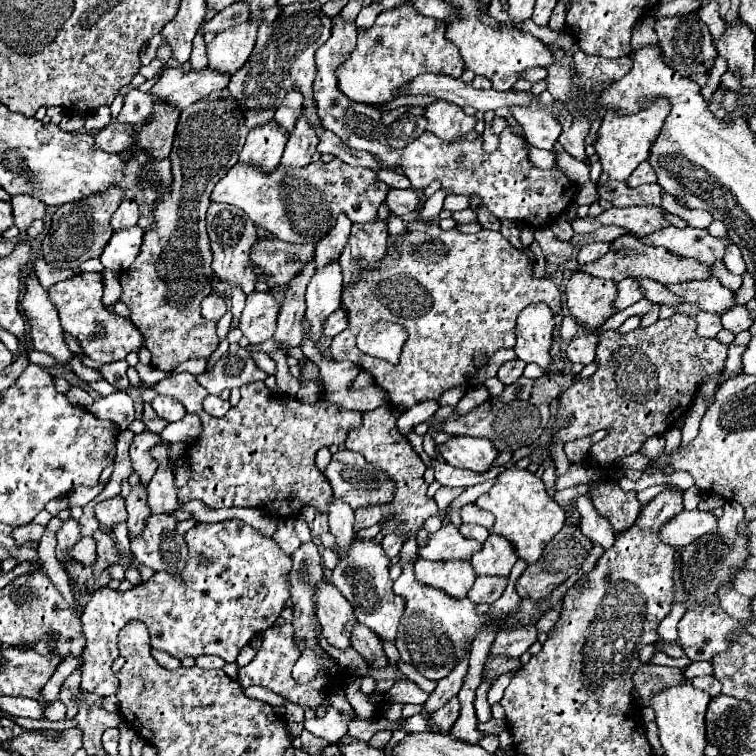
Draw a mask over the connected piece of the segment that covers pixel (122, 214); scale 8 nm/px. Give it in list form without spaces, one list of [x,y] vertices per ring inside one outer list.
[[[123,200],[121,206],[111,216],[111,226],[113,226],[113,230],[129,228],[129,226],[137,224],[137,218],[139,218],[137,202],[135,200]]]

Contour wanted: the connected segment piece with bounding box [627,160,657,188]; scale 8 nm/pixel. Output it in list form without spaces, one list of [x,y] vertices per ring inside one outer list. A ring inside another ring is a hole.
[[[645,160],[637,170],[633,170],[633,174],[629,176],[627,186],[637,188],[637,186],[641,186],[641,184],[651,184],[651,182],[655,182],[655,180],[657,180],[657,176],[655,176],[651,164]]]

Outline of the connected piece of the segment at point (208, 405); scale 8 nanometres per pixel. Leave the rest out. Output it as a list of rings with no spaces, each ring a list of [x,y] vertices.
[[[209,394],[209,396],[203,400],[203,410],[205,410],[207,414],[215,416],[215,418],[225,416],[229,408],[231,408],[231,404],[225,402],[225,400],[221,400],[219,396],[211,396],[211,394]]]

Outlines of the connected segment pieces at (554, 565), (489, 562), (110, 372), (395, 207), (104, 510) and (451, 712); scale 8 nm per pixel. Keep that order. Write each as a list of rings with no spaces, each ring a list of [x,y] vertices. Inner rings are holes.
[[[565,526],[547,546],[545,552],[541,554],[541,560],[537,560],[535,564],[527,566],[527,570],[519,576],[515,590],[521,598],[531,598],[531,600],[541,600],[545,596],[549,596],[549,592],[553,592],[553,588],[557,588],[557,584],[563,584],[569,576],[577,574],[577,570],[581,568],[583,560],[587,558],[591,550],[591,540],[585,538],[581,534],[579,528],[573,526]]]
[[[495,532],[483,542],[481,550],[473,554],[471,564],[477,576],[509,576],[513,564],[517,562],[517,554],[509,540],[497,536]]]
[[[78,356],[78,358],[85,366],[98,370],[106,381],[118,389],[125,390],[132,387],[127,378],[127,368],[129,365],[125,359],[109,364],[102,364],[91,360],[87,356]]]
[[[413,188],[391,190],[387,194],[387,206],[391,208],[391,212],[397,212],[397,216],[403,216],[403,214],[411,214],[411,212],[419,210],[421,198]]]
[[[121,496],[97,502],[95,506],[97,520],[103,528],[113,528],[117,522],[127,520],[127,510],[125,510],[125,500]]]
[[[453,696],[443,708],[439,708],[439,710],[431,716],[431,722],[433,722],[433,726],[435,726],[437,732],[447,734],[447,732],[451,730],[451,726],[455,724],[457,716],[459,716],[459,700],[457,700],[457,696]]]

